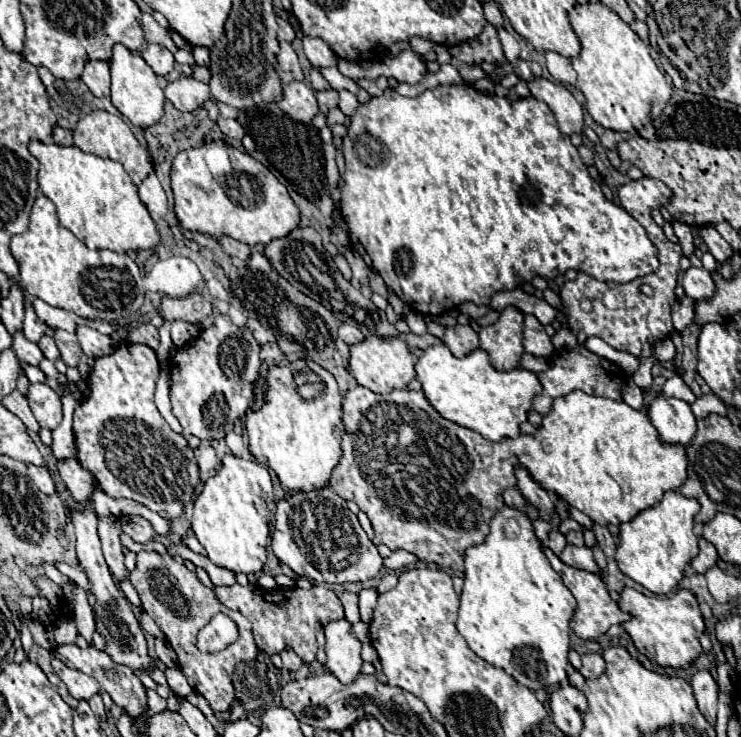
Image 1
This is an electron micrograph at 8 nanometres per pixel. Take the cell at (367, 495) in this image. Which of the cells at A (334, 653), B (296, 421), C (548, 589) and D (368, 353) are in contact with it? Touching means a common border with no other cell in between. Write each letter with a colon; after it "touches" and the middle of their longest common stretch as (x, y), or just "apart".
A: apart
B: touches (341, 439)
C: touches (481, 542)
D: touches (379, 392)

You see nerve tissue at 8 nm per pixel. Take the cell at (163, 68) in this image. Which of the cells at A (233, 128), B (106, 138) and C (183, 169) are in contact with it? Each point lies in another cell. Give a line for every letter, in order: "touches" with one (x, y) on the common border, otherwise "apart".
A: apart
B: apart
C: apart

